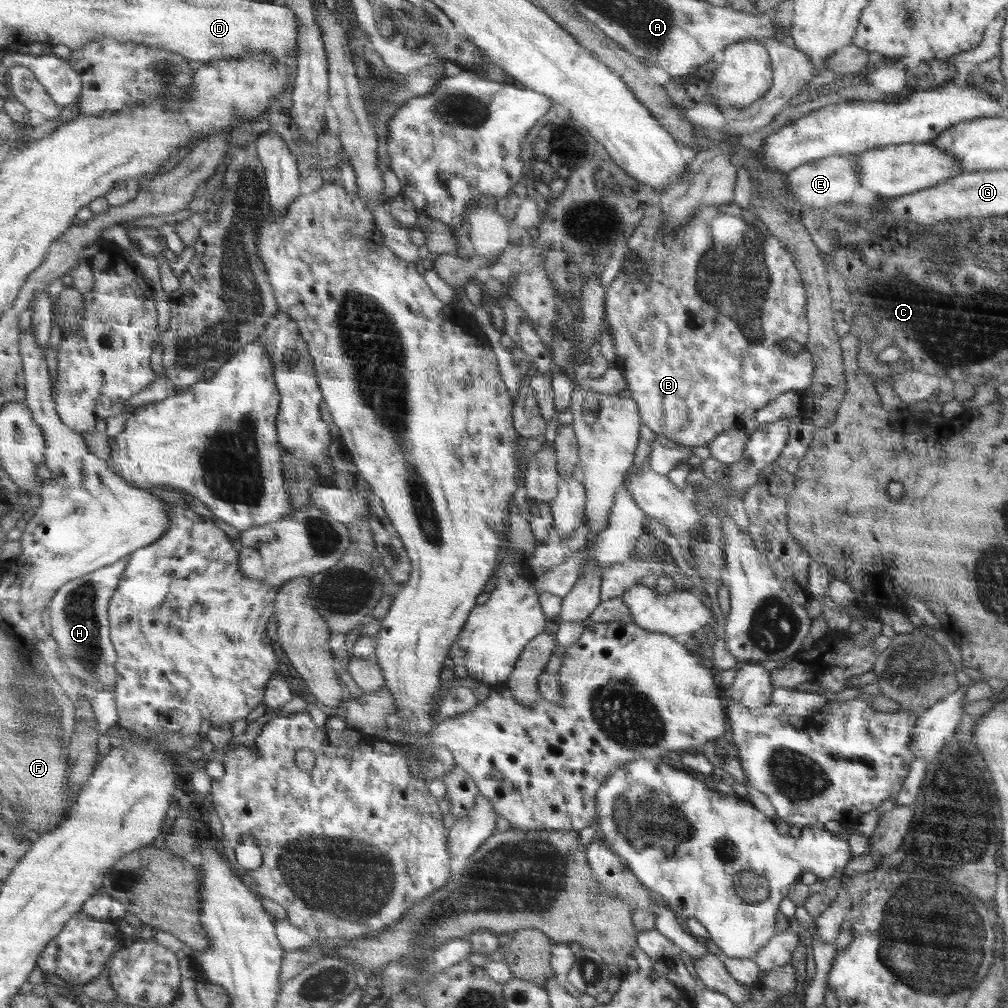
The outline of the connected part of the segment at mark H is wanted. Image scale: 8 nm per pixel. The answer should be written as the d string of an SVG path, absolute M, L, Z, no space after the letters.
M130 557L68 582L49 604L52 636L57 641L58 654L64 660L64 668L74 680L77 678L85 682L93 690L115 690L116 692L120 676L116 665L120 655L111 637L109 606L112 597L117 593Z

